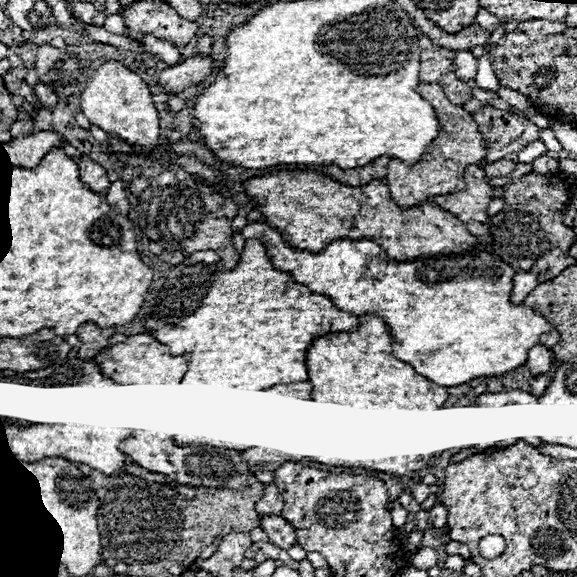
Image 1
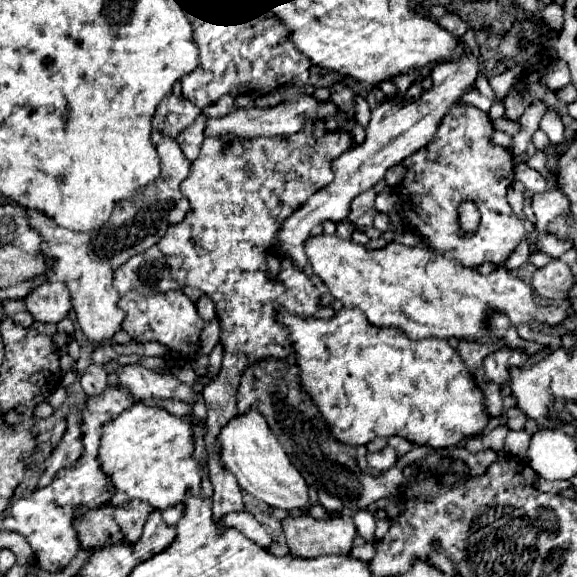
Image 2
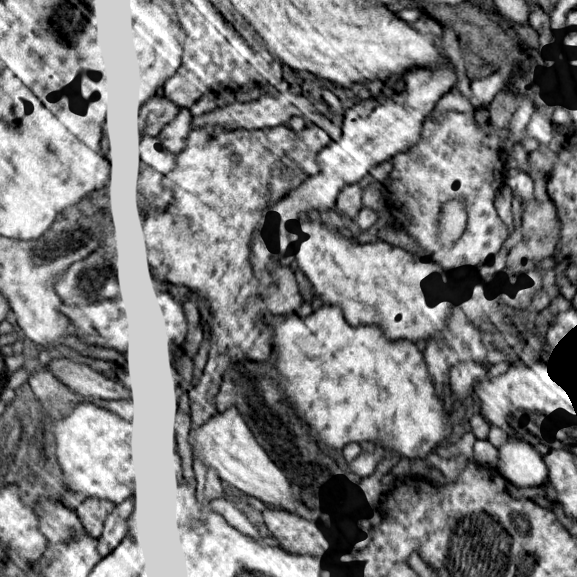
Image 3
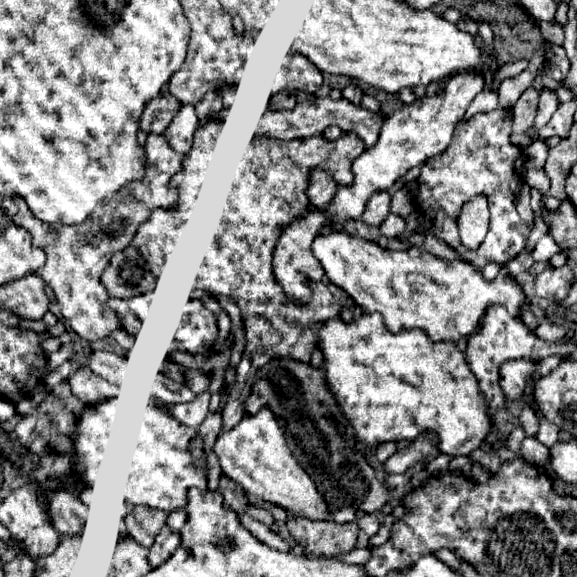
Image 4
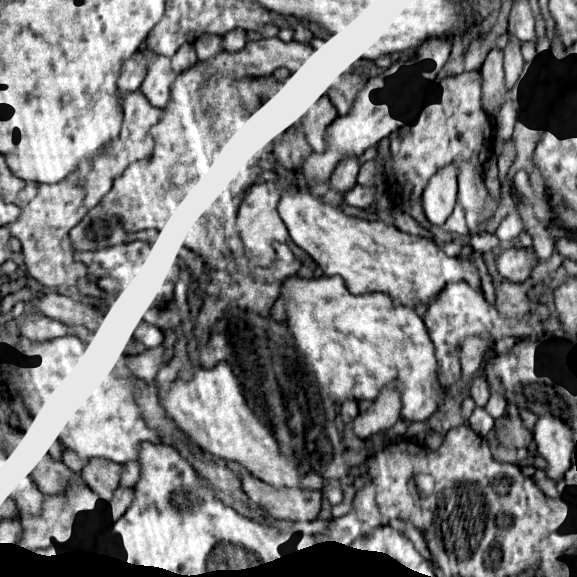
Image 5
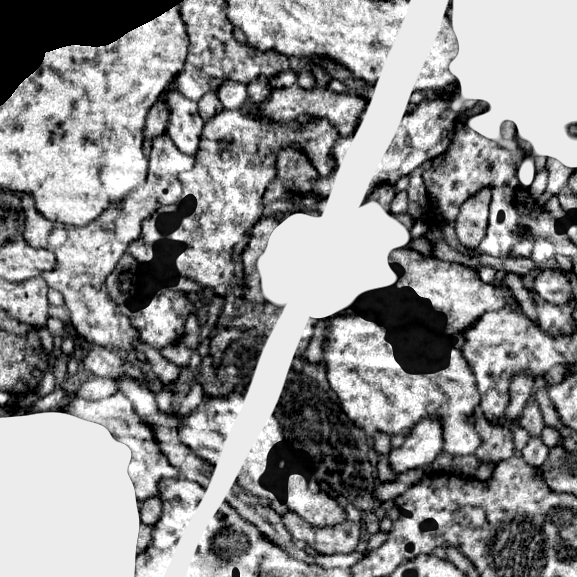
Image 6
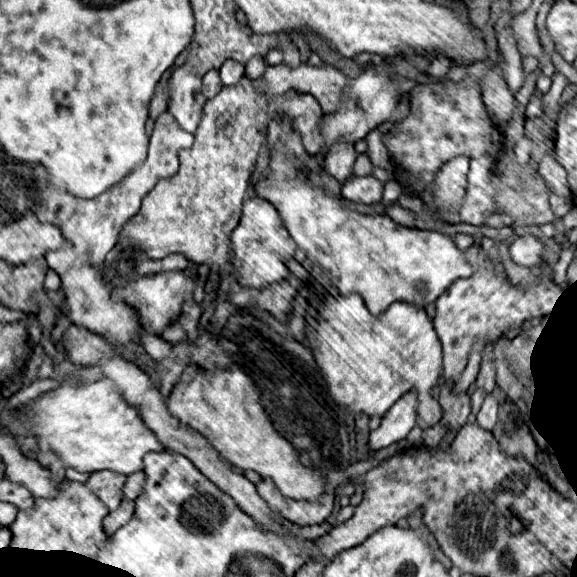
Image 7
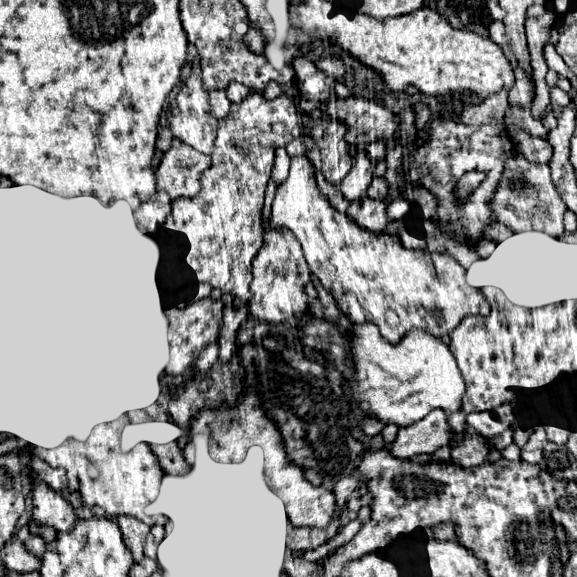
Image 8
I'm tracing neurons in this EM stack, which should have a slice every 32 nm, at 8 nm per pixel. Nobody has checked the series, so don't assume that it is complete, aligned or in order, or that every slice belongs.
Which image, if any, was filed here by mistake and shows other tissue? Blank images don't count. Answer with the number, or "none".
1

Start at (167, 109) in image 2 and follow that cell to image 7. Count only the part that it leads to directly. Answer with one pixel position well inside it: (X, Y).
(159, 103)

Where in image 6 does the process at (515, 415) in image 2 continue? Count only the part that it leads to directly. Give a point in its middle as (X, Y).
(532, 420)

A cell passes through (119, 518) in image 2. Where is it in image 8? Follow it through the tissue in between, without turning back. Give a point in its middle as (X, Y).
(133, 530)

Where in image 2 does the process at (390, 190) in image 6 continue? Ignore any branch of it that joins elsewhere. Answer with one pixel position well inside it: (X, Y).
(363, 209)

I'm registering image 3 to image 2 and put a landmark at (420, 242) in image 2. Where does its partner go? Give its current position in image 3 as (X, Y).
(403, 241)

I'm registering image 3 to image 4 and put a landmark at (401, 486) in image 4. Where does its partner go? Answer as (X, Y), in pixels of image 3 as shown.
(372, 490)

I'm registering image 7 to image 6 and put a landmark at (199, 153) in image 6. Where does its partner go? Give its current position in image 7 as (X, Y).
(197, 130)

